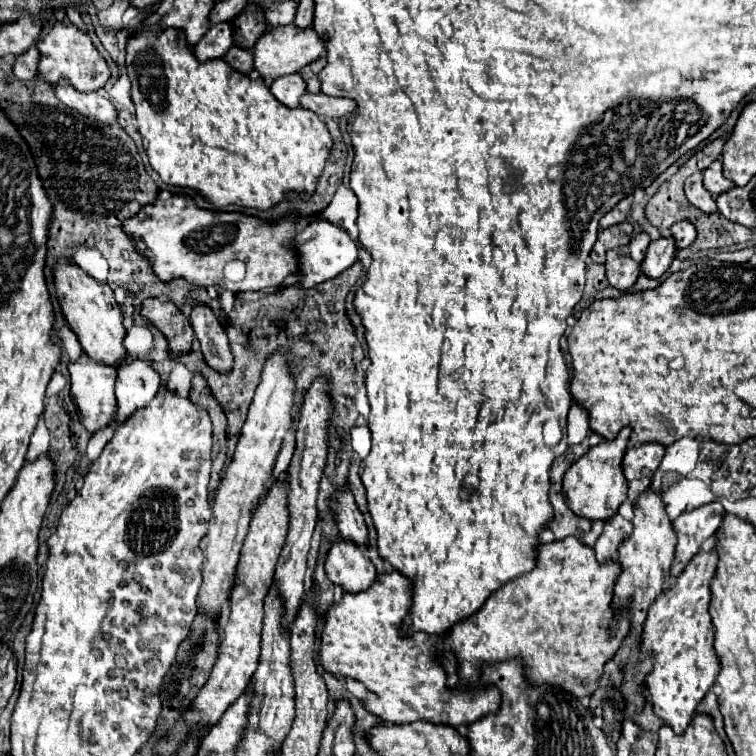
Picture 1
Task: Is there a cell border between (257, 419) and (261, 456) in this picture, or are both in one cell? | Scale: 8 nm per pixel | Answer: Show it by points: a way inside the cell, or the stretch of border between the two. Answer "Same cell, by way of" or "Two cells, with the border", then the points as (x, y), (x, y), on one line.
Same cell, by way of (260, 434)

